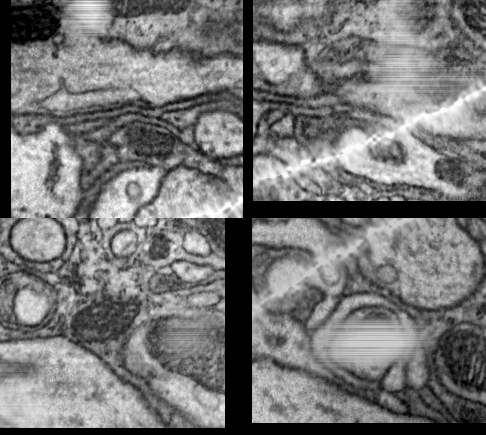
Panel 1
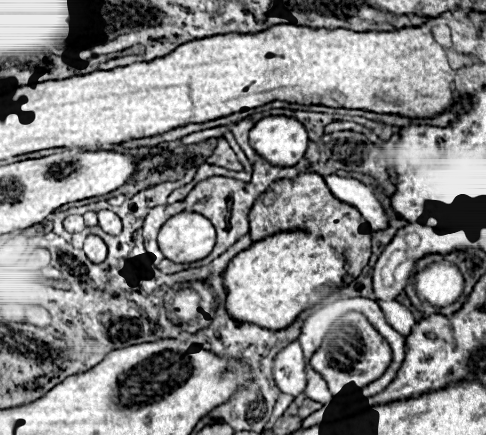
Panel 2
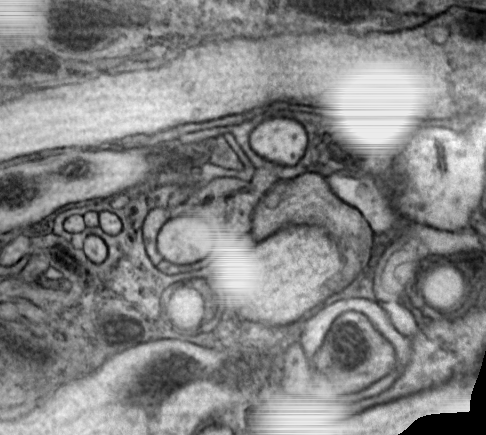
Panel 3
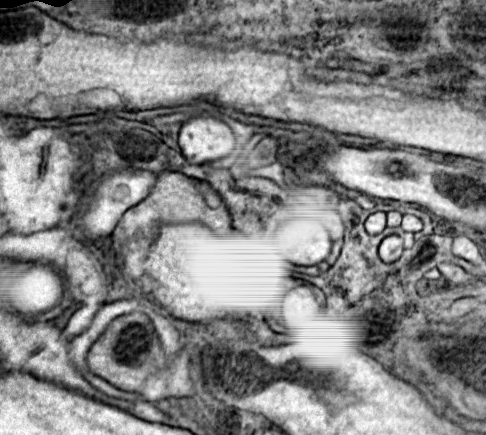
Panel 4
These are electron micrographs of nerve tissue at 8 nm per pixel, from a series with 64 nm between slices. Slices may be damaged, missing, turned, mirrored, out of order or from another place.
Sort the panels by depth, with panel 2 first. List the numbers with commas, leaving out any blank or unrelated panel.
2, 3, 4, 1

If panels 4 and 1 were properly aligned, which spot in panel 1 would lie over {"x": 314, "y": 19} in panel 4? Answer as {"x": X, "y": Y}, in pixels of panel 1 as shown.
{"x": 330, "y": 0}

